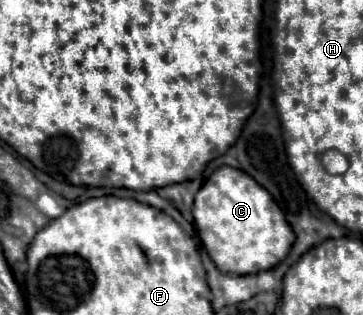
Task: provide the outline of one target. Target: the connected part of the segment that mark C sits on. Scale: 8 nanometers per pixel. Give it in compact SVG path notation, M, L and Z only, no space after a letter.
M217 168L195 194L193 218L197 234L221 272L257 274L277 266L291 250L295 234L271 194L243 170Z

